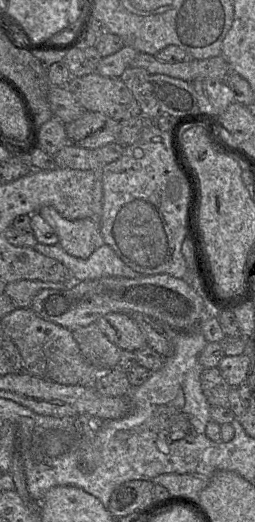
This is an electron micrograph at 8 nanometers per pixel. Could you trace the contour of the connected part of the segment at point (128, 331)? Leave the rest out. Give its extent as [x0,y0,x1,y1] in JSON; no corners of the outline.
[95,312,147,352]

